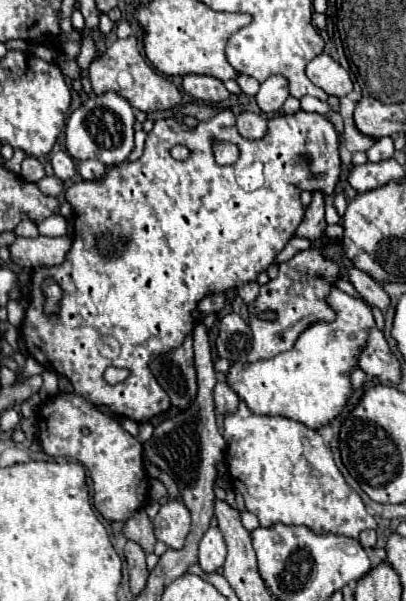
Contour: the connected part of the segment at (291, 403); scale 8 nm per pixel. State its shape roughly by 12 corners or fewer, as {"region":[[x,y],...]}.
{"region":[[339,288],[335,322],[289,352],[235,362],[225,382],[253,414],[315,430],[343,410],[375,320]]}

